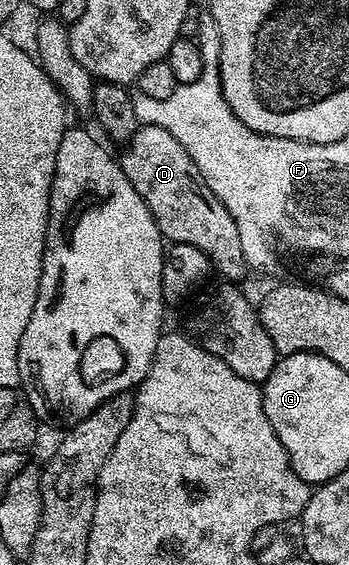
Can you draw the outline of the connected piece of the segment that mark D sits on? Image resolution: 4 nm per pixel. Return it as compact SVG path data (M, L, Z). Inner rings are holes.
M139 126L124 150L126 152L120 155L122 171L128 181L132 181L132 189L140 193L144 205L148 205L163 240L200 249L210 260L211 268L226 278L223 280L238 281L234 279L244 278L248 264L244 249L240 247L236 221L228 209L224 209L220 197L216 197L216 193L204 185L204 177L200 177L196 161L184 153L184 145L180 145L172 133L164 133L164 129Z

